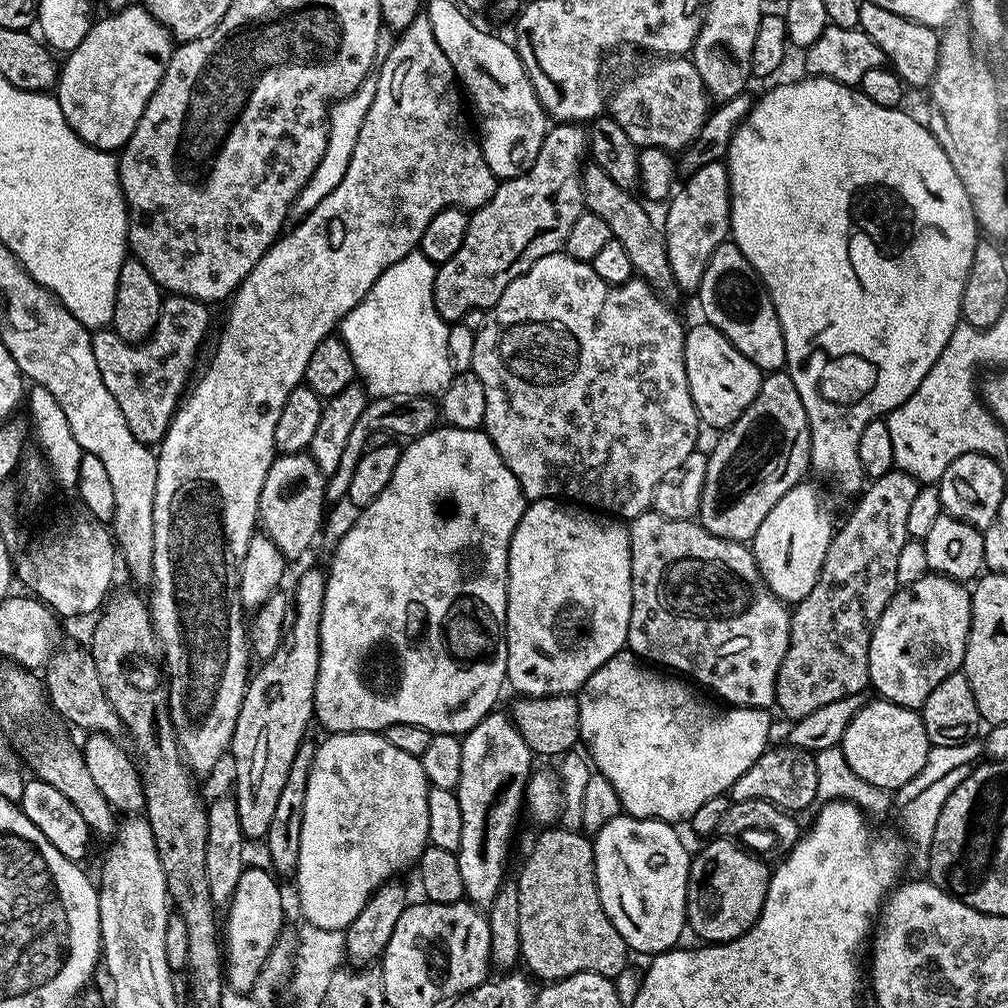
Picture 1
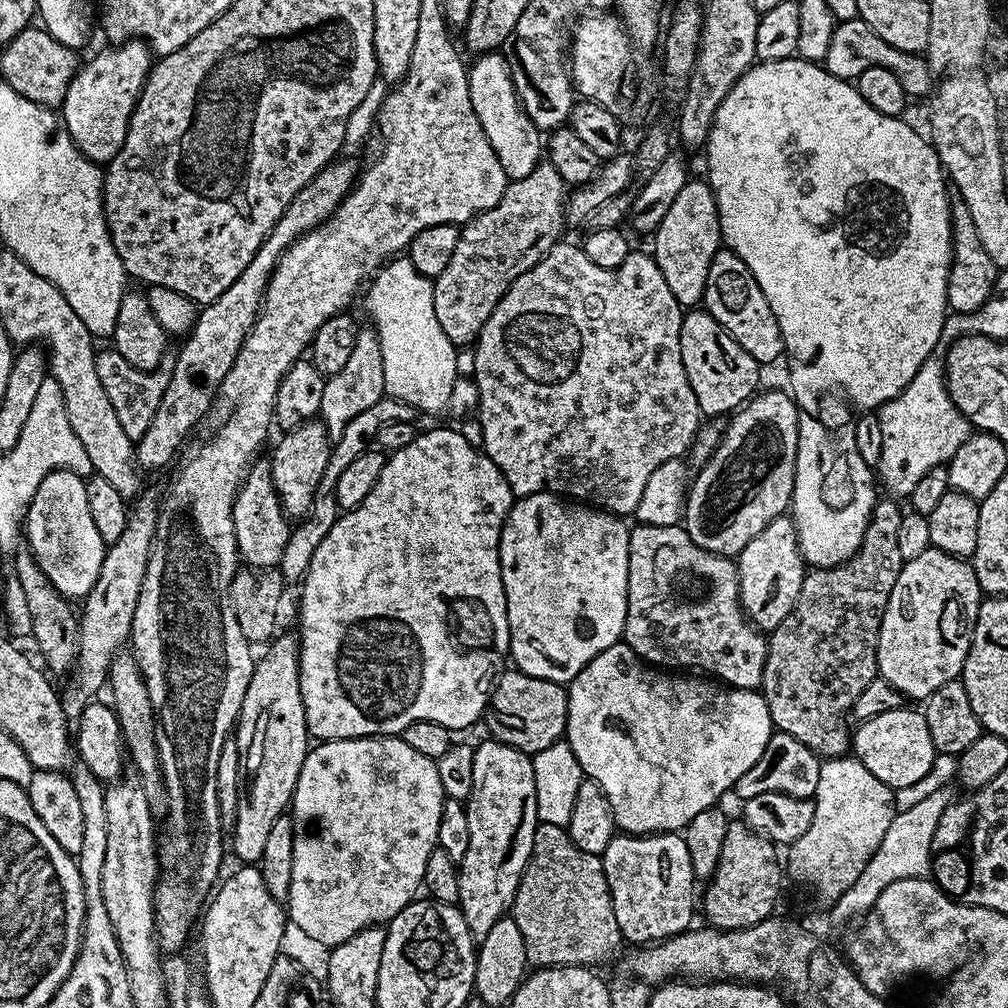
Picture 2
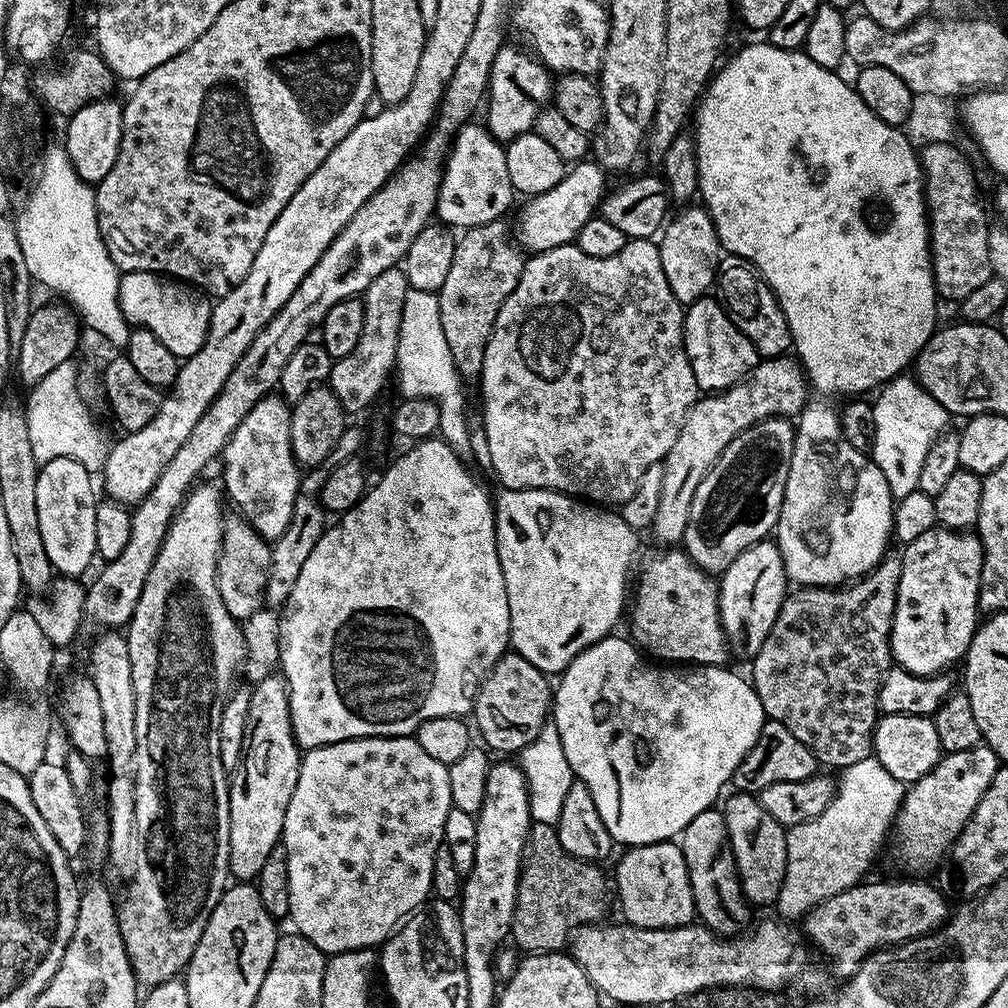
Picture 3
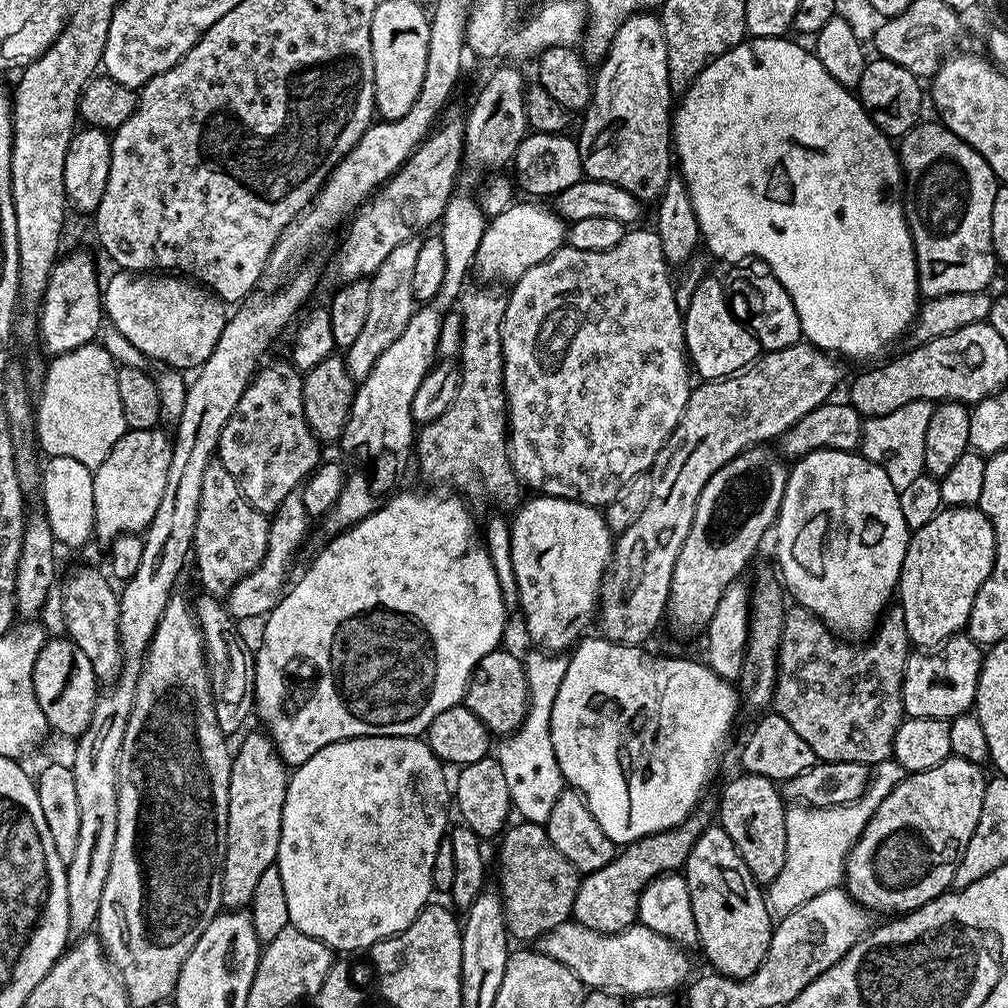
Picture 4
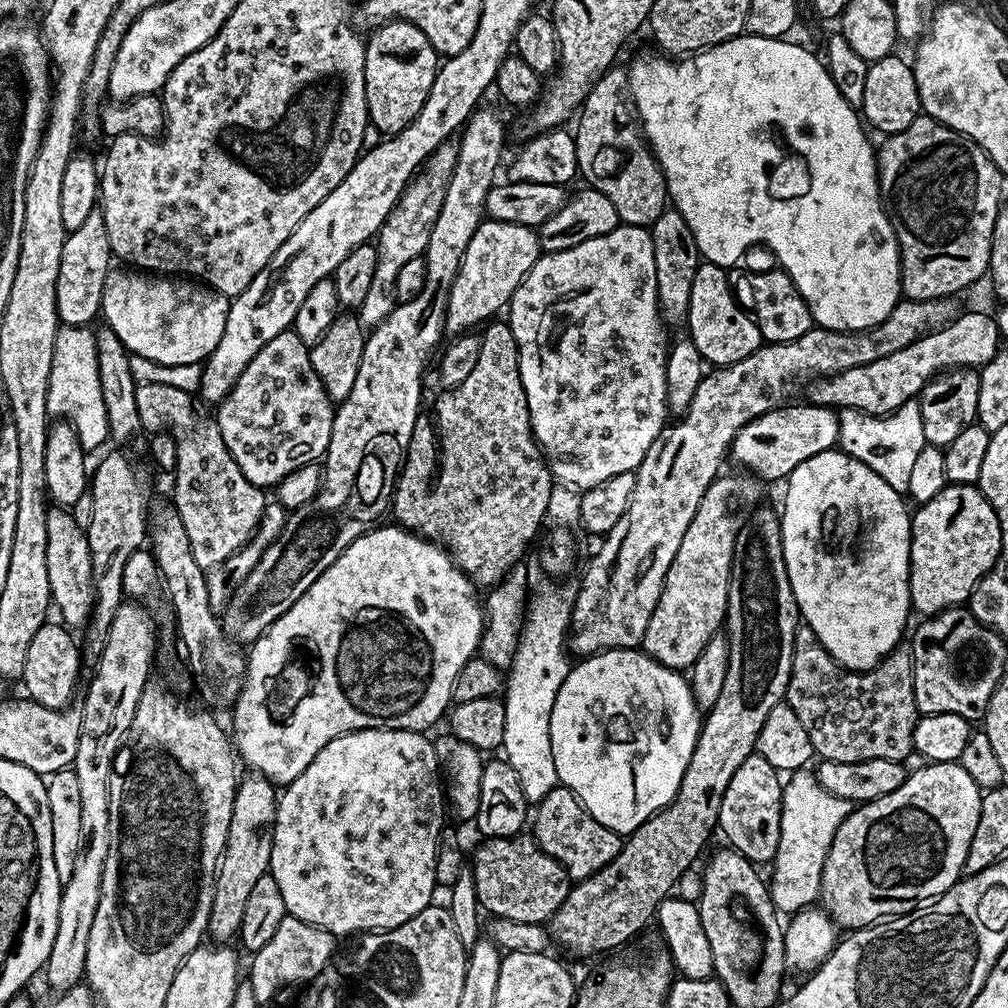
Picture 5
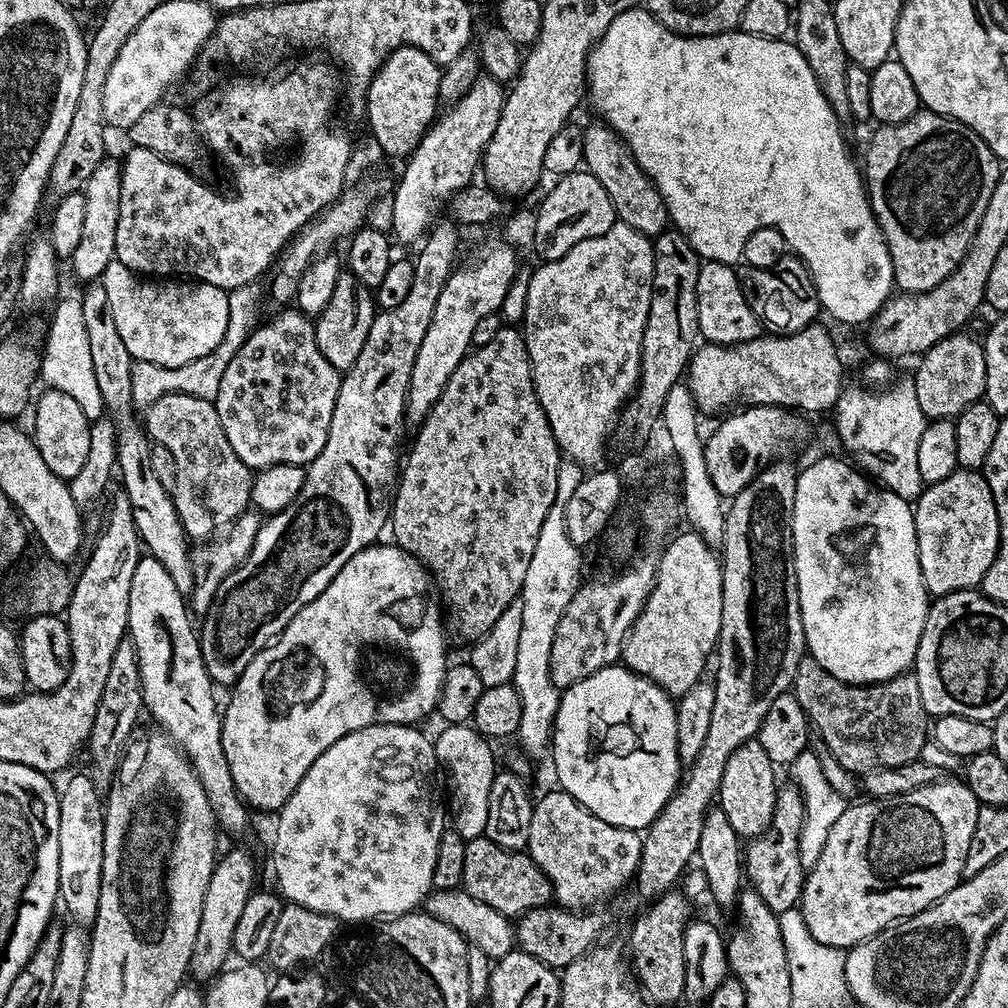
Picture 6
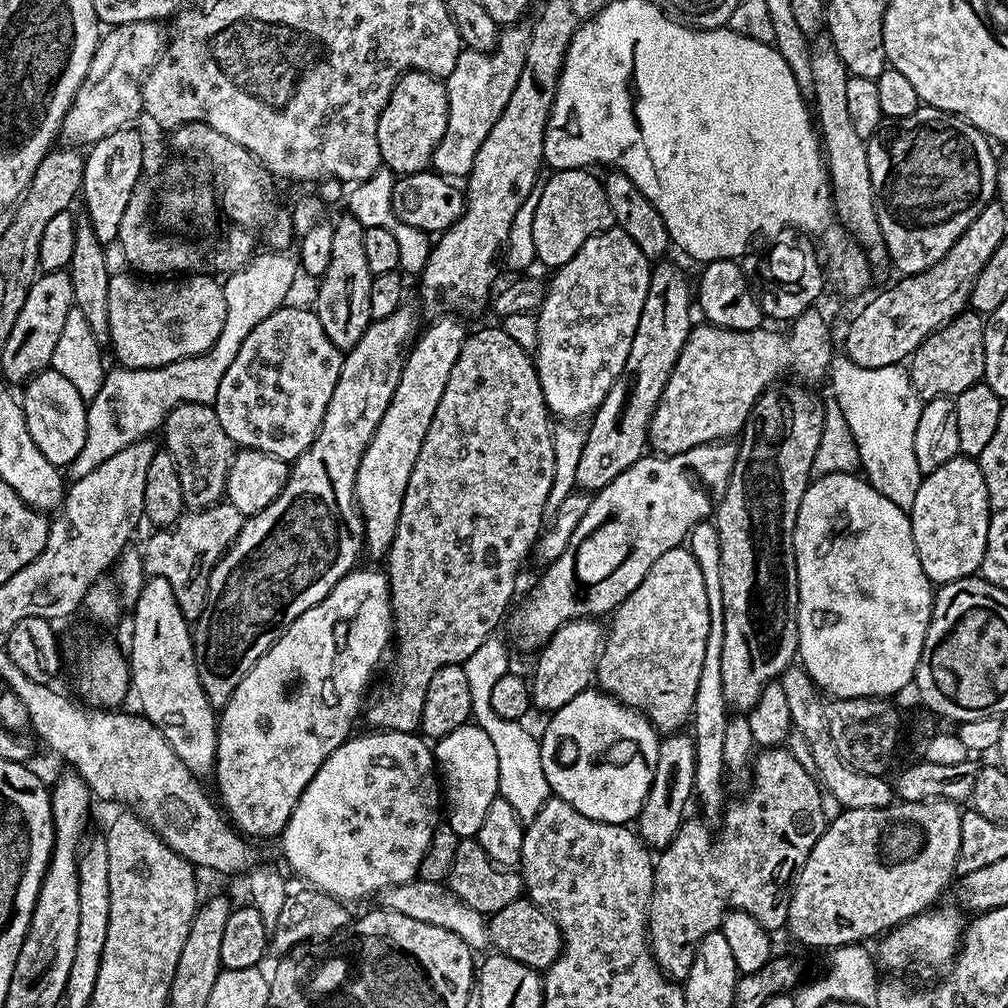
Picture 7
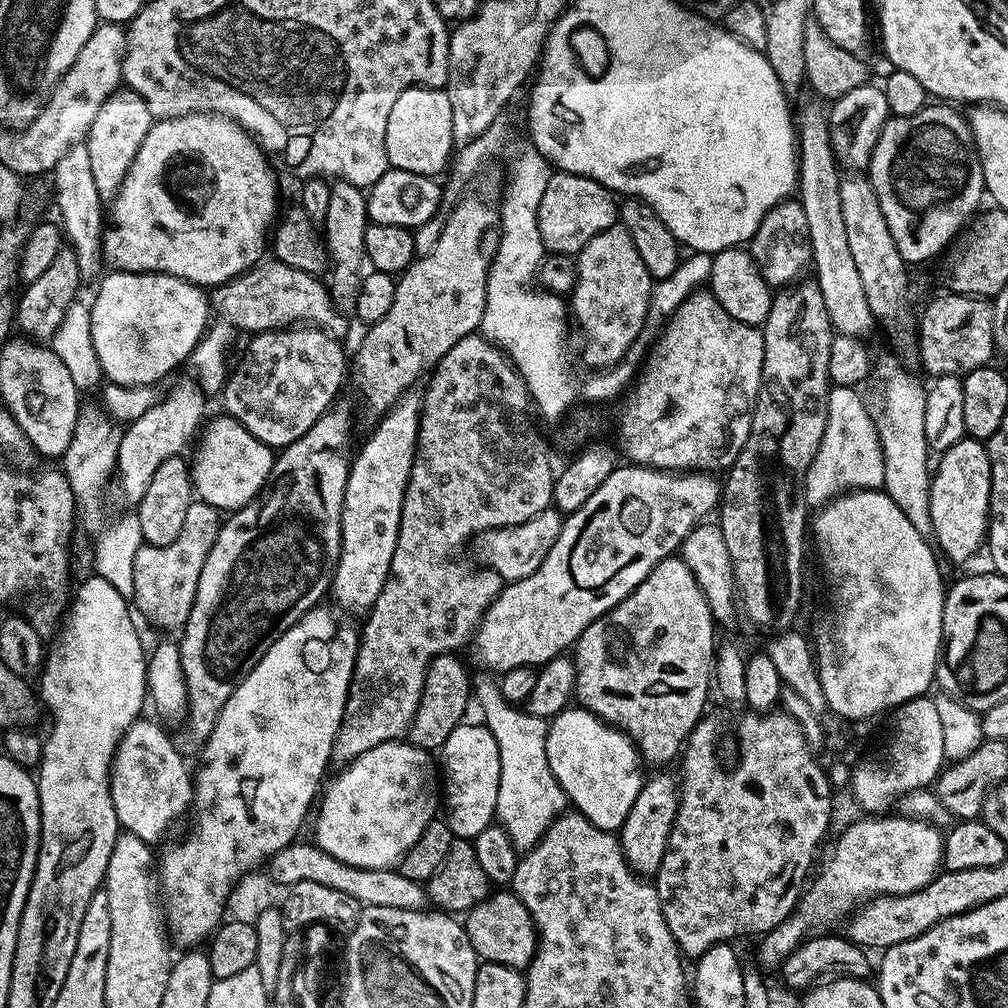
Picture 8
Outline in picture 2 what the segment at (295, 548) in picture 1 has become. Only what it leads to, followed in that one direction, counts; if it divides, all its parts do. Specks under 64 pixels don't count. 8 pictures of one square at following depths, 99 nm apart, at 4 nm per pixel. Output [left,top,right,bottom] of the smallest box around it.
[270,418,333,518]

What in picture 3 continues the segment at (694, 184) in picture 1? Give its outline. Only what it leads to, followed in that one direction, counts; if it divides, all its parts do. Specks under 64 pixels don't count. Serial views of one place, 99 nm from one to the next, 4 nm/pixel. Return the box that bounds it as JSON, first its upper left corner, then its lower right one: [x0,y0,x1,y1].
[659,204,722,305]

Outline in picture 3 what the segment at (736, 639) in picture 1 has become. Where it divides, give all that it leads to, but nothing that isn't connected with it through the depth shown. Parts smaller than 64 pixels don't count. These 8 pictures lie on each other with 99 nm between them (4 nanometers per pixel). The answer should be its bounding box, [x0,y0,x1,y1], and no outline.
[630,546,730,666]

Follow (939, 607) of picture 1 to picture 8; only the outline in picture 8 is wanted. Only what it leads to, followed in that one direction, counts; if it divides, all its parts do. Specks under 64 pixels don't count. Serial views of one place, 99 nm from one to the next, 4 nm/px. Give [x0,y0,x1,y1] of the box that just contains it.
[928,448,992,564]

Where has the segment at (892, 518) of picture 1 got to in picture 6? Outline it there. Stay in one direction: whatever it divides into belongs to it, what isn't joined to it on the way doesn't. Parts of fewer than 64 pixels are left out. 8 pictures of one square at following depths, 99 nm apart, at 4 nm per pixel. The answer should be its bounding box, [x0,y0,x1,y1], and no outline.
[791,658,930,774]

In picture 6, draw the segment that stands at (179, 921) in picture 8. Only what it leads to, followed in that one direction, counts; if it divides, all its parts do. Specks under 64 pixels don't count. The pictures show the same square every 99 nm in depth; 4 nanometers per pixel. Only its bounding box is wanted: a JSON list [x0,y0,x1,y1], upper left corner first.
[222,543,450,813]

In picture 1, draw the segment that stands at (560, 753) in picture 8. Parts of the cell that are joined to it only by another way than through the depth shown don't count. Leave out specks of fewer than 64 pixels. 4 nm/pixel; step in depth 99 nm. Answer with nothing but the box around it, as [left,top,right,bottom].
[578,650,766,822]

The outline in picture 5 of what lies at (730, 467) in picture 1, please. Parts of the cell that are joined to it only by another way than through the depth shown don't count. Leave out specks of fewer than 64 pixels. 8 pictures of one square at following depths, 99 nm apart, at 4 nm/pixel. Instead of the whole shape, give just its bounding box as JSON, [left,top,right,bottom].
[642,474,765,669]

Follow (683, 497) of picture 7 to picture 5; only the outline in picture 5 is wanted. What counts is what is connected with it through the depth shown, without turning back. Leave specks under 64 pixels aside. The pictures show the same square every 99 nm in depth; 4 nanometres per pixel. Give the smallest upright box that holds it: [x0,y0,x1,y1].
[731,403,840,481]

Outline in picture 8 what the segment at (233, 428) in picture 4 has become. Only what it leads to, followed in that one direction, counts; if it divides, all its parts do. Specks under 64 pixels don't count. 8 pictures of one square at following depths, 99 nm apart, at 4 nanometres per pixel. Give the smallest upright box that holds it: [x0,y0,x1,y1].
[222,326,346,450]

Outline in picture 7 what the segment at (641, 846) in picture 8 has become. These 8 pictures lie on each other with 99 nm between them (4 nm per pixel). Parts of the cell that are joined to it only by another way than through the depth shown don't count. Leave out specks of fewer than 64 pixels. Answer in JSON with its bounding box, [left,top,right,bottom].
[638,730,696,850]

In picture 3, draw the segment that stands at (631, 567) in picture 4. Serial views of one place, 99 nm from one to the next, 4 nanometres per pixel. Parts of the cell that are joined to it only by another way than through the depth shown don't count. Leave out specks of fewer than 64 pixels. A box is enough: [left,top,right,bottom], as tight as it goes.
[650,355,810,546]

